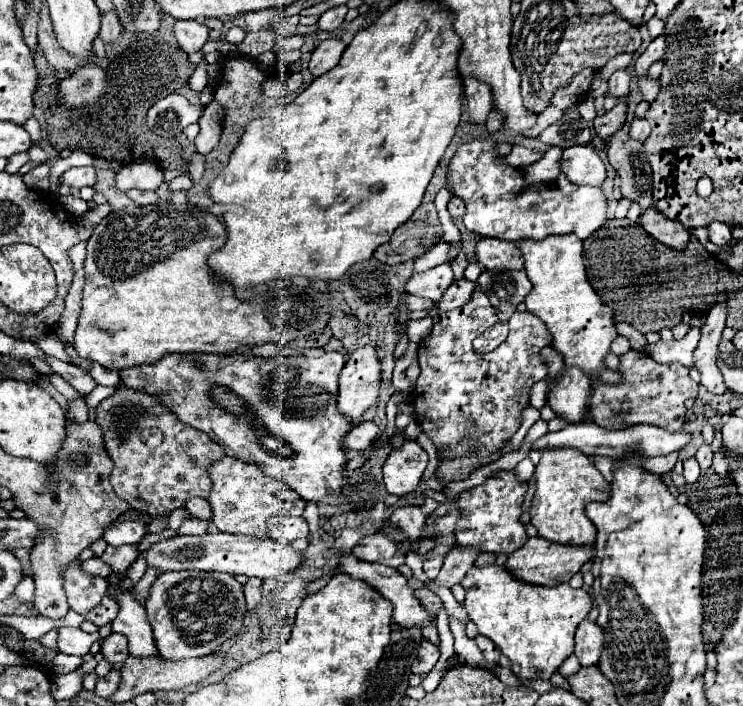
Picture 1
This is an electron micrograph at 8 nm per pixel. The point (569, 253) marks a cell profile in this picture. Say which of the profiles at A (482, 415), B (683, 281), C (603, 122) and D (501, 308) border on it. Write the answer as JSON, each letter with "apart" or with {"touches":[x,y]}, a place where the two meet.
{"A":{"touches":[544,324]},"B":{"touches":[592,287]},"C":"apart","D":{"touches":[529,281]}}

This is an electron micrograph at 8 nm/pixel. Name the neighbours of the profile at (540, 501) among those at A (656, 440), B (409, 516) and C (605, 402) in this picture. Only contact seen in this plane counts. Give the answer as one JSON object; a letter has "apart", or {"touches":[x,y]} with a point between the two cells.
{"A":{"touches":[569,447]},"B":"apart","C":"apart"}

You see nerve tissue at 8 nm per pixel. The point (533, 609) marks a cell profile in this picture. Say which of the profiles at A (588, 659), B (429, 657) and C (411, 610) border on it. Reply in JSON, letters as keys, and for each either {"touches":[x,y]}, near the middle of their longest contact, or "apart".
{"A":{"touches":[574,635]},"B":"apart","C":"apart"}

